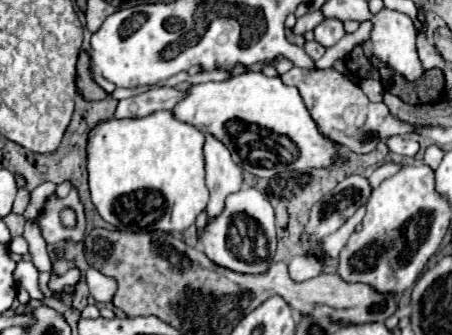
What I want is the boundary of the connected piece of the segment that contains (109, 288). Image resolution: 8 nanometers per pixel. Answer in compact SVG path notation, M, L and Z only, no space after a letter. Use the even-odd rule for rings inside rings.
M89 269L85 273L85 281L97 303L111 303L113 295L117 291L117 281L113 277L107 277L107 275L99 273L97 269Z

